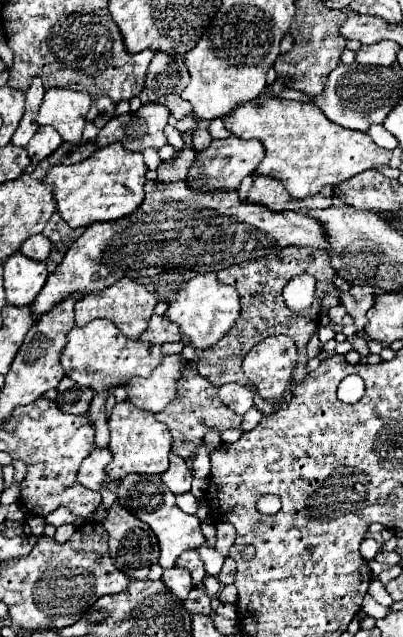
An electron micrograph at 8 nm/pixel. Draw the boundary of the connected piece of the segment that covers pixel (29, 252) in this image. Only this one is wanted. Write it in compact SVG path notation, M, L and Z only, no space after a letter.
M32 235L22 243L20 253L24 253L26 257L30 257L34 261L46 261L48 255L50 255L50 249L52 249L52 243L50 243L48 237Z

